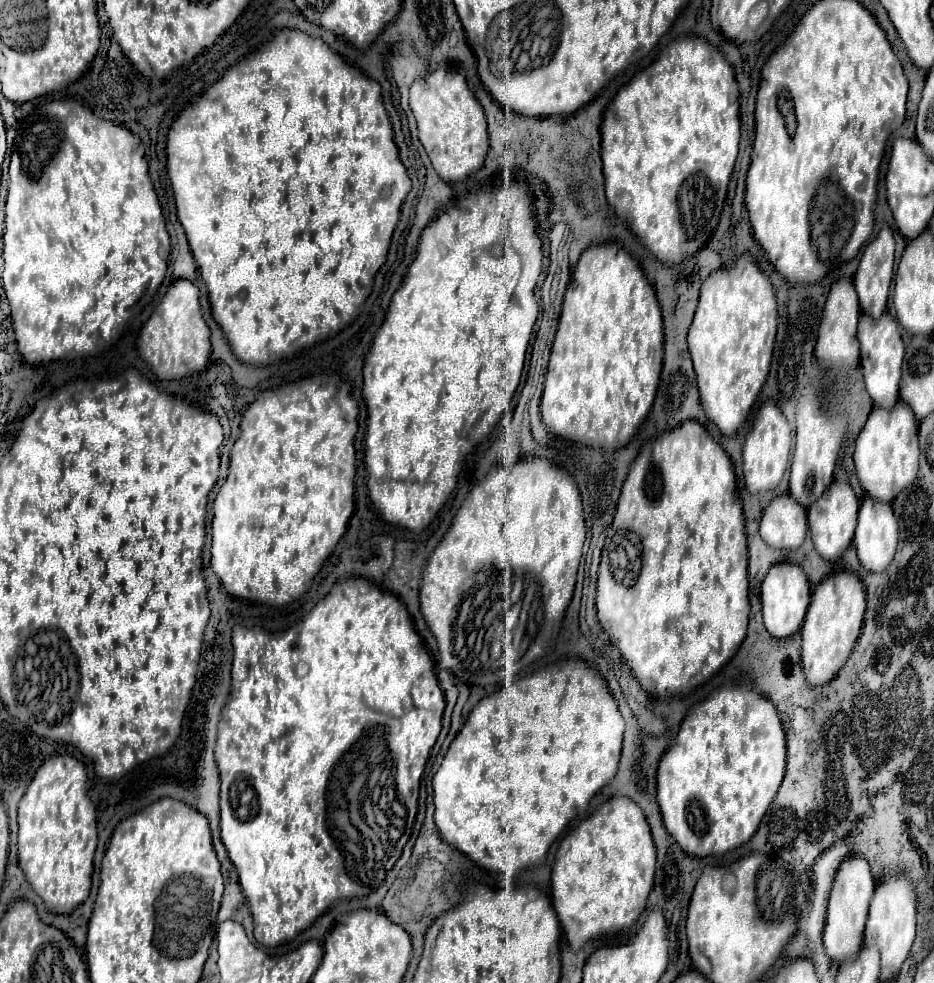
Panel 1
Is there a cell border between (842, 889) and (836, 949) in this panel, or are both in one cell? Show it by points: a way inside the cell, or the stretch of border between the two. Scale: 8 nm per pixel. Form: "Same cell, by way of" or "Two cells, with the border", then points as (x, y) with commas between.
Same cell, by way of (838, 918)

